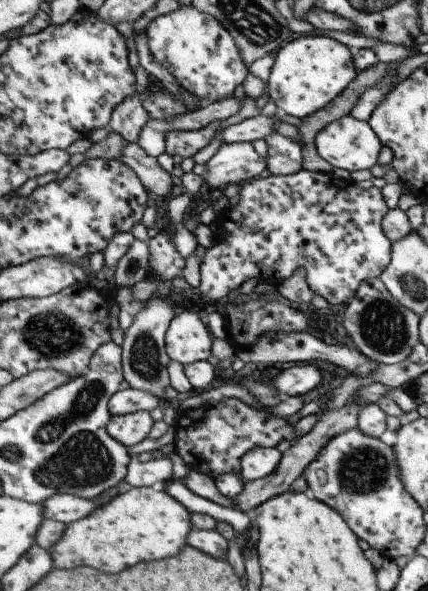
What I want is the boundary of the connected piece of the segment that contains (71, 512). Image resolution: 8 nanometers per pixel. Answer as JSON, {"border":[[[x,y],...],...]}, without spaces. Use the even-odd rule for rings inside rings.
{"border":[[[121,483],[108,489],[108,491],[104,491],[99,497],[92,497],[92,499],[83,499],[73,494],[60,494],[44,501],[44,510],[47,519],[74,524],[76,521],[84,520],[90,517],[92,513],[96,513],[96,509],[102,509],[104,505],[108,505],[126,488],[128,487]]]}

